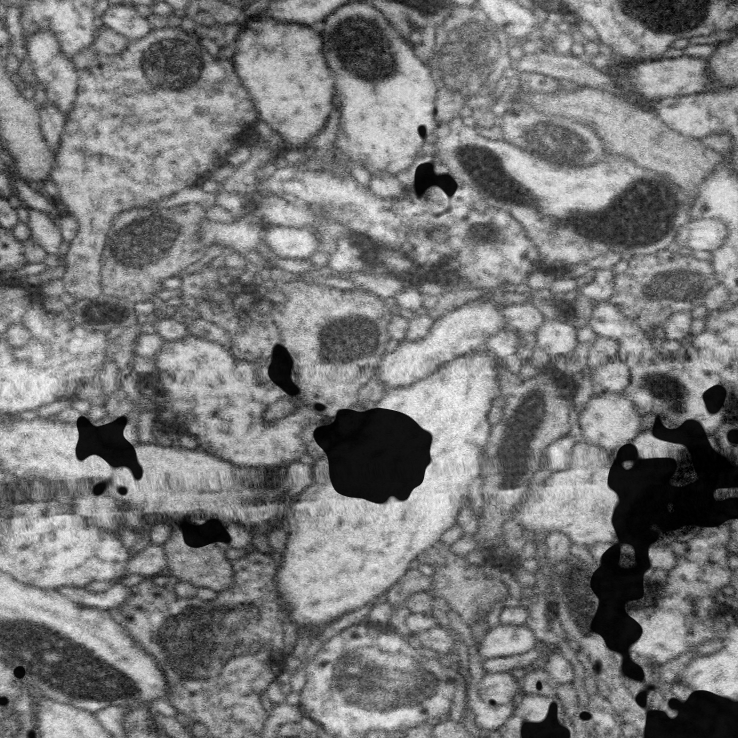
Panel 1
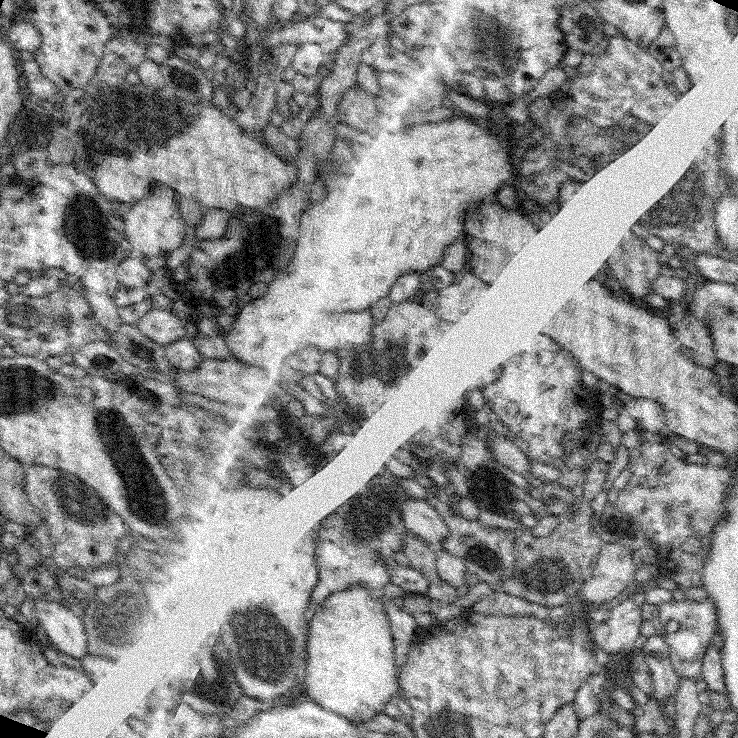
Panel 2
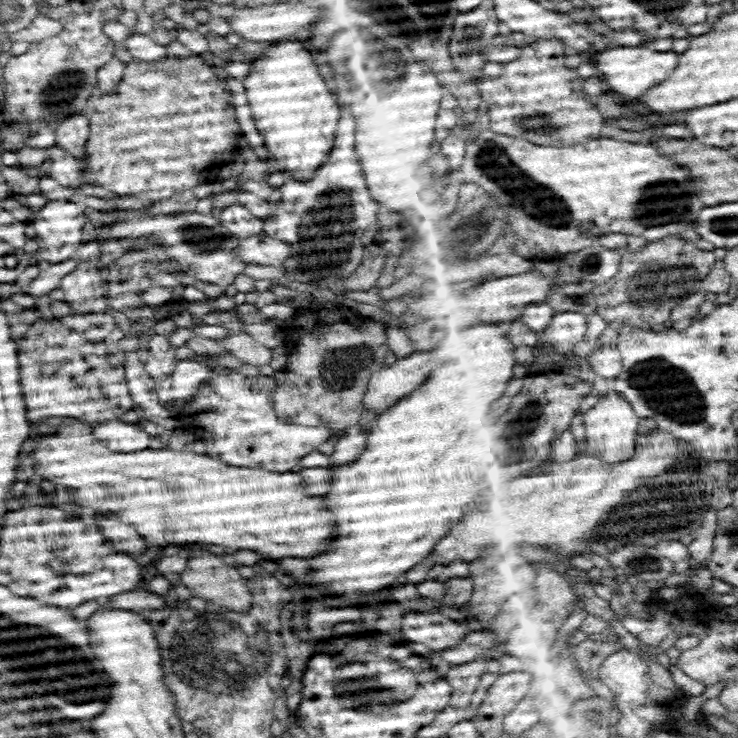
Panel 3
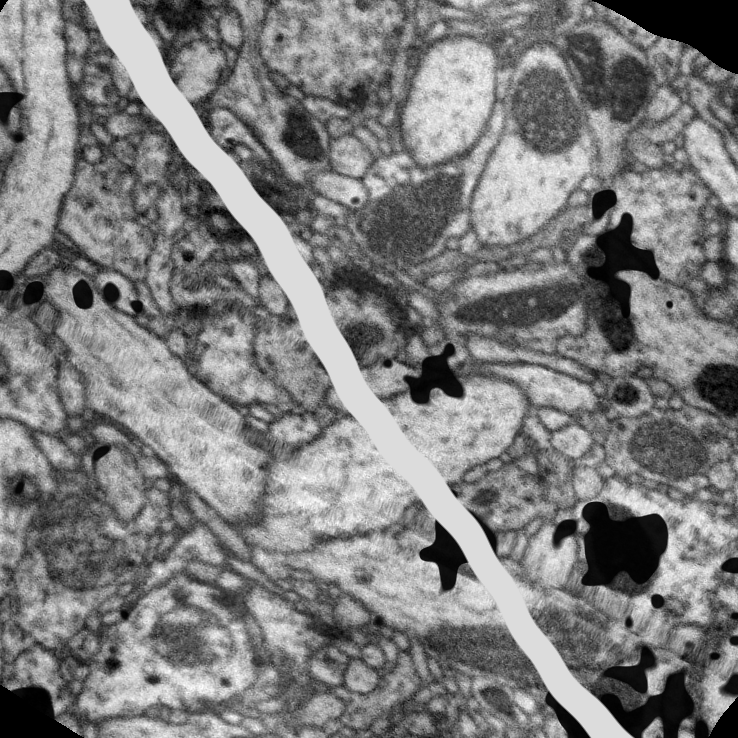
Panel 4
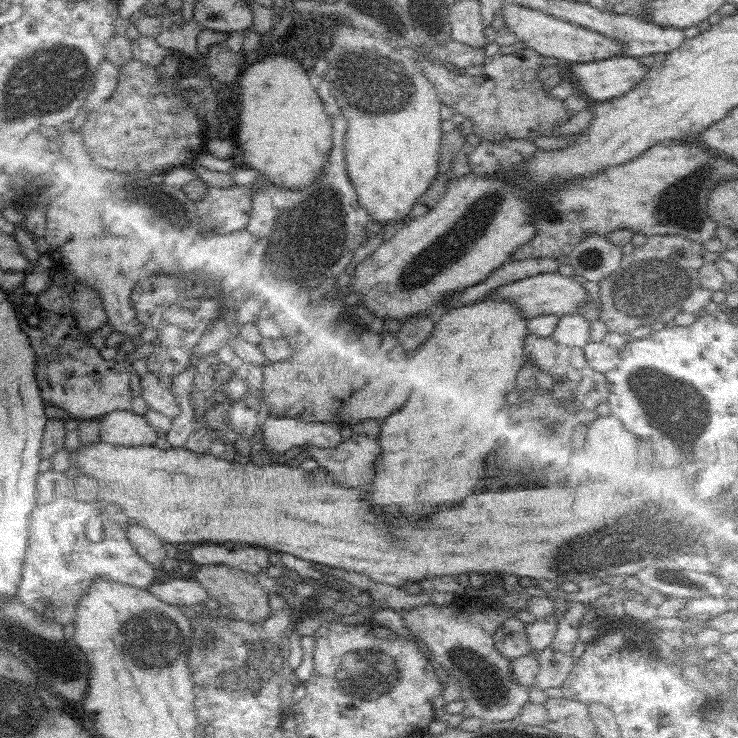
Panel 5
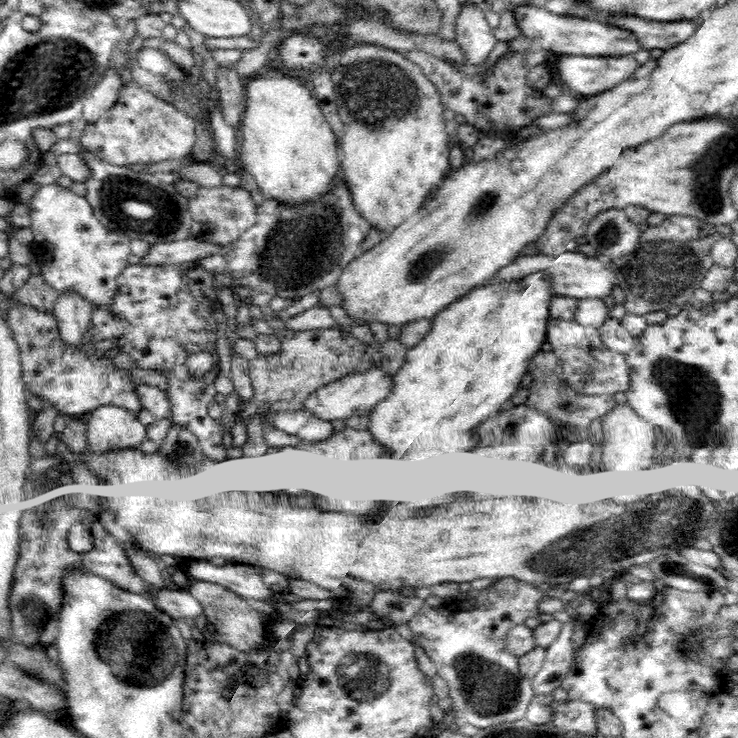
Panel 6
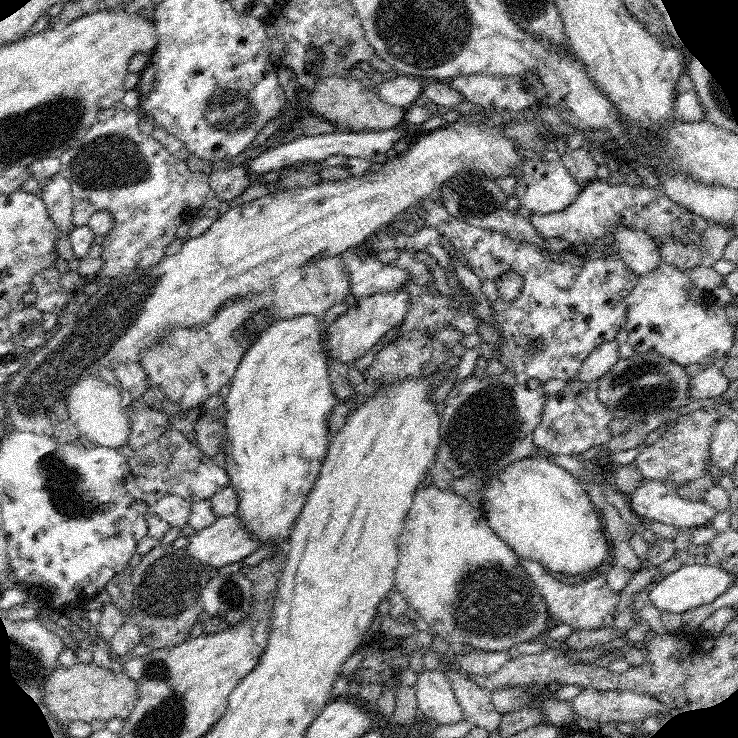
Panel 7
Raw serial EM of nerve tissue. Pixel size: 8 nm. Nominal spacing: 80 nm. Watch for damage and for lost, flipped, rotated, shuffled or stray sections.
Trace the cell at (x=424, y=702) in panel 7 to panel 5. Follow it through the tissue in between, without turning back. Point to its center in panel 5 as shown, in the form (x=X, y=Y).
(x=465, y=12)

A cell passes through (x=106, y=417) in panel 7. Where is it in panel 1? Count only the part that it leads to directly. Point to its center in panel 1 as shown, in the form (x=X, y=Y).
(x=610, y=421)

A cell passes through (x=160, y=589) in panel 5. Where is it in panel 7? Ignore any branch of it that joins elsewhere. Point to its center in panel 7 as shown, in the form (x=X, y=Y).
(x=401, y=90)

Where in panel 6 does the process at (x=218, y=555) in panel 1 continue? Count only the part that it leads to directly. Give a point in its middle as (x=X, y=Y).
(x=239, y=625)

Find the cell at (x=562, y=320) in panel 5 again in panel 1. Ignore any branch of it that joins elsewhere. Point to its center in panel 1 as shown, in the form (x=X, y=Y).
(x=557, y=338)

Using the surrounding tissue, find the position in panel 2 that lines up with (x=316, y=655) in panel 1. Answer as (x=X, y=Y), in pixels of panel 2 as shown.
(x=523, y=89)

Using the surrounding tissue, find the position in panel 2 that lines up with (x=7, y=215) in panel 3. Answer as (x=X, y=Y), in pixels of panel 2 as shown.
(x=654, y=662)

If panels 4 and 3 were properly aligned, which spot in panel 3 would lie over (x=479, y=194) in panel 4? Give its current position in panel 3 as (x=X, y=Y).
(x=370, y=185)

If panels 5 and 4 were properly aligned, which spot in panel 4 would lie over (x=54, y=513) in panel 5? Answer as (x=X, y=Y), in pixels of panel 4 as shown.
(x=15, y=324)

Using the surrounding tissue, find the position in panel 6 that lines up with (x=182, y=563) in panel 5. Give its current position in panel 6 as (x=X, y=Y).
(x=168, y=575)

